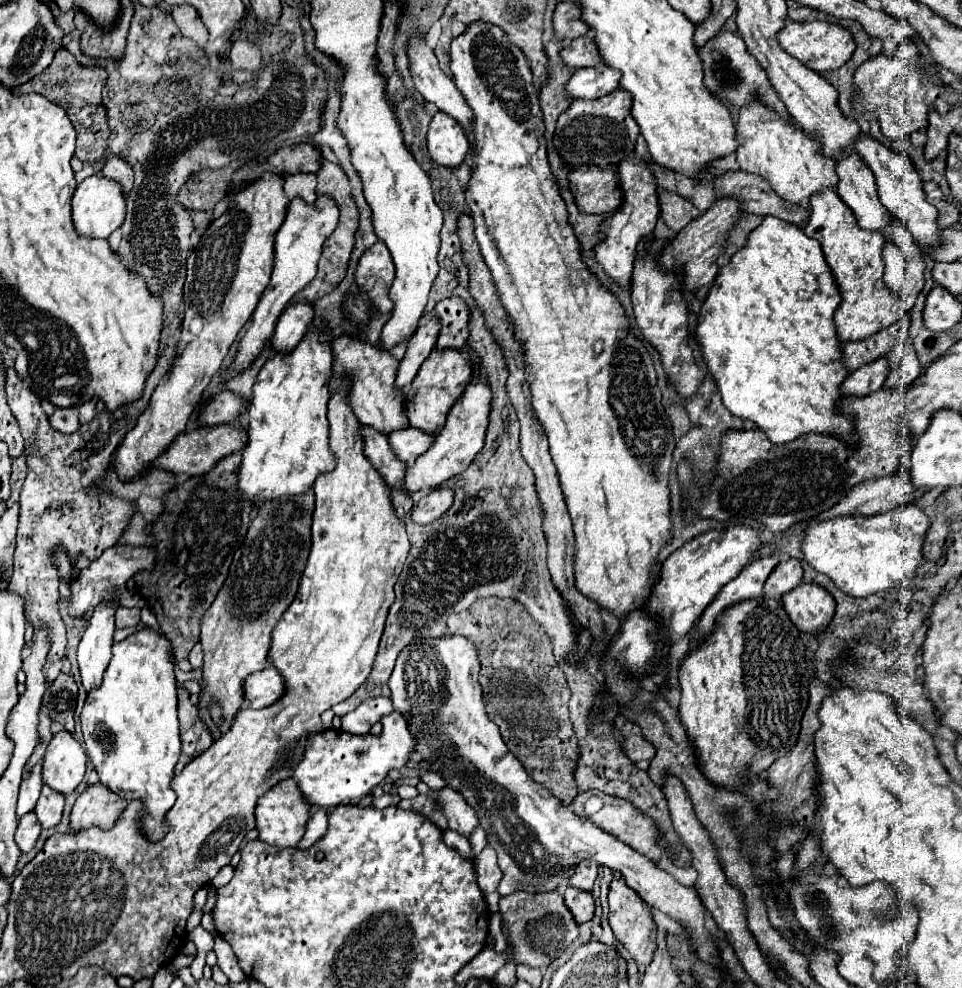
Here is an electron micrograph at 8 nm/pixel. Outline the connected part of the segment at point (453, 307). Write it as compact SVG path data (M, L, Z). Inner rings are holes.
M446 298L432 310L434 318L440 322L440 334L436 348L462 348L468 338L468 308L460 298Z

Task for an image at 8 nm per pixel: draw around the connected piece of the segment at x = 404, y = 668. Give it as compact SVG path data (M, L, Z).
M464 636L416 638L414 644L406 646L400 652L388 686L392 690L394 710L406 718L408 728L416 740L416 750L420 752L422 758L430 758L428 768L436 770L438 766L438 772L446 780L446 786L460 792L466 798L466 802L476 810L480 826L486 830L490 846L498 852L498 864L504 872L498 892L502 896L508 896L522 888L526 888L526 892L546 892L548 888L556 888L562 880L568 880L572 868L580 860L594 858L600 866L608 866L612 872L622 874L626 884L632 890L636 890L644 902L650 902L662 912L668 912L676 922L690 928L694 934L694 946L698 948L702 960L716 964L720 956L712 934L704 928L704 906L698 892L694 888L682 886L670 874L656 868L656 864L650 858L626 846L618 838L602 832L590 820L574 814L568 806L562 806L562 802L556 796L552 796L542 784L534 782L526 774L518 758L506 748L498 726L490 722L490 718L484 712L482 688L478 684L478 670L480 670L480 662L478 662L476 648Z

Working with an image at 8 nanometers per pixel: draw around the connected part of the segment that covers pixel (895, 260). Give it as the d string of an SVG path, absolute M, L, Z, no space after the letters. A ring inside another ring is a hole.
M886 238L886 246L882 250L882 260L884 260L884 282L886 282L886 288L890 288L896 296L902 294L904 286L906 286L906 262L904 262L904 254L900 250L900 246Z

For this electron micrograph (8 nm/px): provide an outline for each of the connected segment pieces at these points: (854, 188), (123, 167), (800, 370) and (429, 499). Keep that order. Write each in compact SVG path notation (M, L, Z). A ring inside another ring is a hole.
M848 156L846 160L838 160L838 176L842 176L838 196L854 212L858 226L862 230L888 228L894 218L878 198L876 178L870 168L866 168L858 156Z
M108 156L106 158L106 164L102 168L102 174L108 178L108 180L114 180L122 186L122 192L124 196L130 194L132 190L132 184L134 184L134 172L130 168L130 164L126 164L126 160L118 158L118 156Z
M764 216L762 218L762 224L756 226L750 234L748 234L748 240L746 244L742 246L742 250L738 250L734 256L730 256L728 264L720 266L720 274L716 276L710 292L708 292L708 298L706 302L702 304L702 310L698 314L698 320L696 324L692 326L692 344L700 350L702 358L704 358L704 364L708 366L710 374L714 376L716 384L718 384L718 390L722 394L722 402L724 406L740 416L740 418L748 418L752 420L758 428L762 428L766 432L766 436L774 442L774 444L784 444L784 442L790 442L802 434L808 434L808 432L824 432L824 434L836 434L840 436L842 440L846 440L848 444L854 444L856 438L852 434L852 422L840 414L836 414L836 404L840 400L840 390L838 386L842 384L844 376L848 376L848 370L840 364L840 342L836 338L836 326L834 326L834 310L838 308L840 304L840 294L838 294L838 288L834 284L834 278L830 274L830 268L828 264L824 262L824 254L820 250L820 244L818 240L814 238L808 238L804 234L804 230L796 224L788 224L786 220L780 220L780 218L774 218L774 216Z
M444 486L436 488L428 496L420 498L416 502L416 506L410 512L410 520L414 524L434 522L438 516L442 516L442 512L446 512L446 508L450 508L450 500L452 500L450 488L444 488Z

